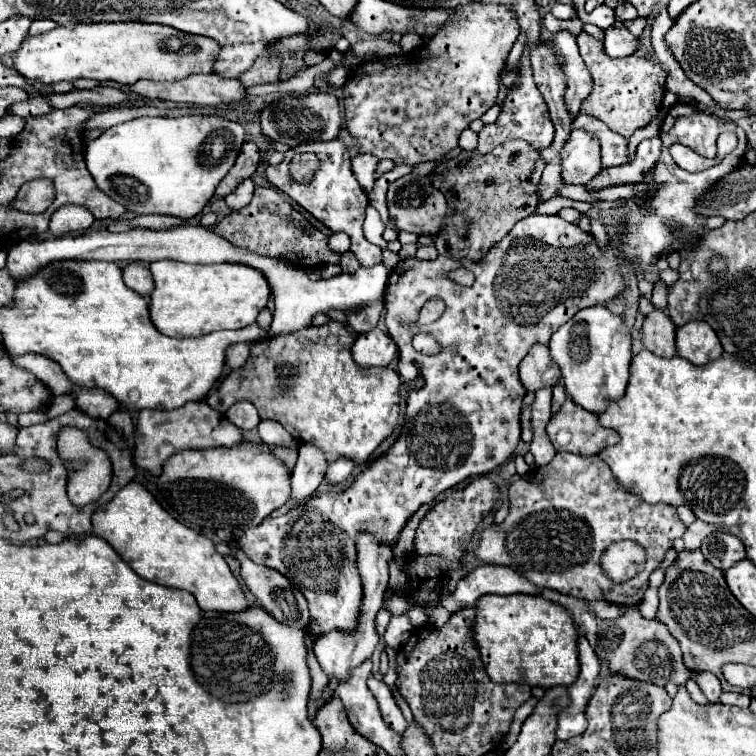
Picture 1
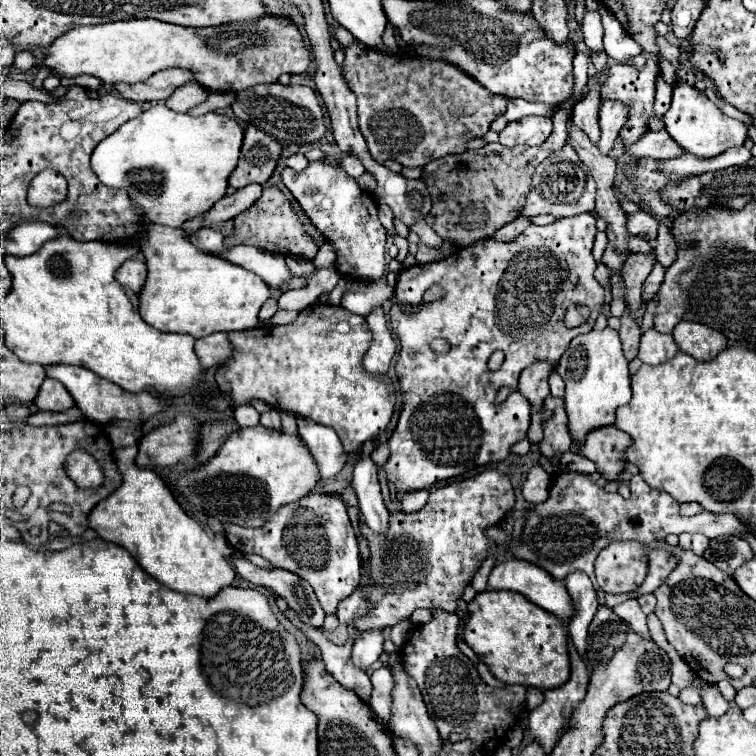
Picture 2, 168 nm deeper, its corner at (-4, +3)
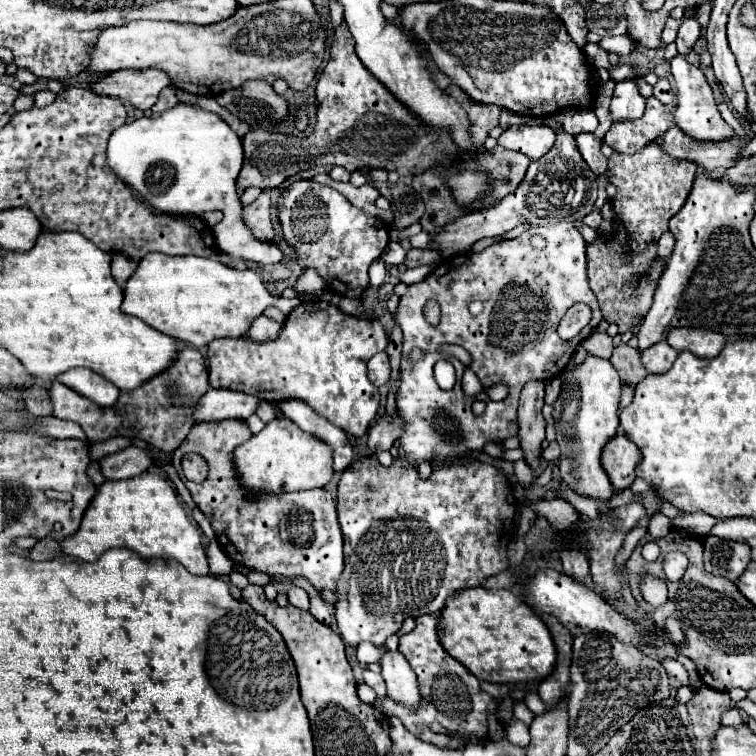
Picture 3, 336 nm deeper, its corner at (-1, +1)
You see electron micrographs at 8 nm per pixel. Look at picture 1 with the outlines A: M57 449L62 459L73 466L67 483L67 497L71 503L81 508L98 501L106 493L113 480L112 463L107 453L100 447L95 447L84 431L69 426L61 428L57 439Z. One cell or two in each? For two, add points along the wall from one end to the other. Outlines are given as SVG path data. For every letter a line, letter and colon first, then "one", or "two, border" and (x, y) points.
A: one

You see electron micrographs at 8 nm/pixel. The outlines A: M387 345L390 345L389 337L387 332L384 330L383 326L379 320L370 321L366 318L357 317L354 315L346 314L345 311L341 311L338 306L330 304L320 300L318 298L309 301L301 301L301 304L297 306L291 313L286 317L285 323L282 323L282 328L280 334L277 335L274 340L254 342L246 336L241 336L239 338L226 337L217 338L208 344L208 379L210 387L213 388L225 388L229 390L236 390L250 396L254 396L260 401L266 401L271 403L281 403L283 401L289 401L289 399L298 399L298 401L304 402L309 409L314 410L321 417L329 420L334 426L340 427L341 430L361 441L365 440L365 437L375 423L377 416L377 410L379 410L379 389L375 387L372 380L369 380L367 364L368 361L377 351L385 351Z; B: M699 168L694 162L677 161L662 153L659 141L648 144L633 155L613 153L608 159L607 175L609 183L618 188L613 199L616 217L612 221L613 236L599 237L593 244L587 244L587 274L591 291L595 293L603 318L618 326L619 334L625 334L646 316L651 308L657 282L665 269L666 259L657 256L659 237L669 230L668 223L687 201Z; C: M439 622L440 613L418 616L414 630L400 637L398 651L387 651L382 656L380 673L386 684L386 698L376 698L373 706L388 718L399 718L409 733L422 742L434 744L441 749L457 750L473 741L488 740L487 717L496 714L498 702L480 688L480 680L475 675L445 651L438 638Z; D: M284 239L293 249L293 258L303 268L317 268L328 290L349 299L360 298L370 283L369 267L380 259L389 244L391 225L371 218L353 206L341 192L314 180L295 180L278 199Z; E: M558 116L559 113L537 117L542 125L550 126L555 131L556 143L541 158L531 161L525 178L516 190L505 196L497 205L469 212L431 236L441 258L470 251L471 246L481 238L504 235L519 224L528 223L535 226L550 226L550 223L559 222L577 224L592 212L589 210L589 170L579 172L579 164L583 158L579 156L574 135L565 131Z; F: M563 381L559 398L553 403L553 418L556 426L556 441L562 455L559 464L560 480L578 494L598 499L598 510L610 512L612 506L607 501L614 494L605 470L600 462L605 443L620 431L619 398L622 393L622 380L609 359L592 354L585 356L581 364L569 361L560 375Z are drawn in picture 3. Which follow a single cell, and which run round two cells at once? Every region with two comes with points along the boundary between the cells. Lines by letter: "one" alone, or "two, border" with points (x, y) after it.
A: one
B: one
C: two, border (398, 651), (402, 653), (416, 676), (420, 701), (415, 708), (405, 708), (386, 697)
D: one
E: one
F: one

